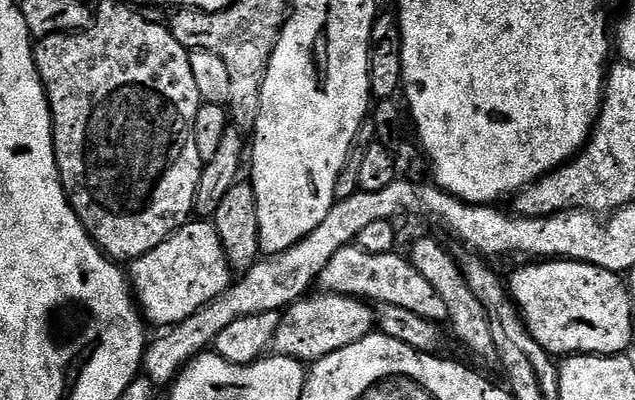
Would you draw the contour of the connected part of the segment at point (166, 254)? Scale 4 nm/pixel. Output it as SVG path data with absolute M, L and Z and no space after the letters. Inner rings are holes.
M204 218L184 224L166 242L130 264L130 287L143 319L149 325L157 324L160 330L190 318L190 314L222 295L233 280L234 273L226 262L216 225Z

